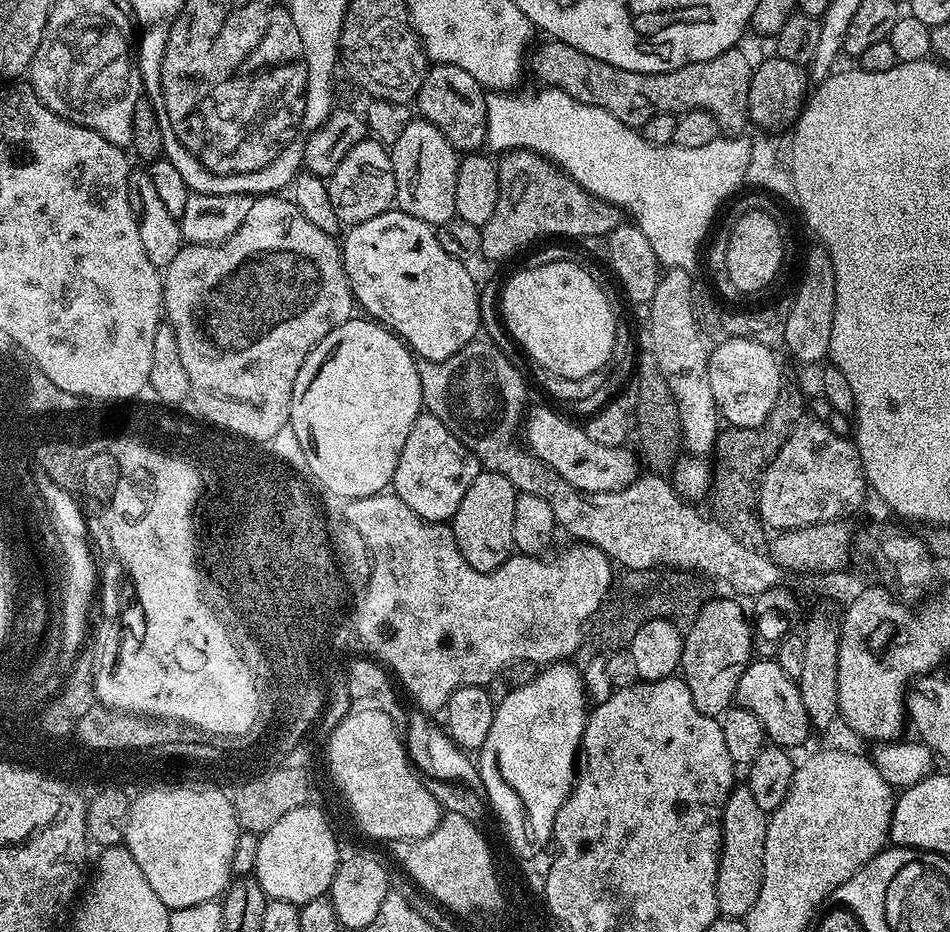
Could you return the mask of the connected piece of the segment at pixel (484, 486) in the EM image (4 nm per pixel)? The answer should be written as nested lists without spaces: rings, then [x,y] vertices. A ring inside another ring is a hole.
[[[481,470],[470,482],[470,490],[466,490],[466,498],[458,502],[458,510],[450,521],[454,538],[458,542],[458,550],[462,550],[462,558],[474,566],[474,570],[493,572],[502,566],[514,552],[514,502],[518,493],[510,478],[497,472]]]

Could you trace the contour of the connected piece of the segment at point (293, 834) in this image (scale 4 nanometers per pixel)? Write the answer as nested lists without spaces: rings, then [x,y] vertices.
[[[309,803],[290,810],[262,833],[254,875],[269,900],[285,900],[299,906],[331,889],[337,863],[336,836],[320,806]]]

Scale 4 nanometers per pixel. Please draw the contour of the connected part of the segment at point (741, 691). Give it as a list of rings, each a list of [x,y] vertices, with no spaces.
[[[775,658],[768,660],[753,659],[747,670],[738,678],[736,687],[735,703],[739,707],[750,710],[758,722],[762,722],[764,735],[773,745],[785,750],[793,750],[799,744],[804,744],[808,740],[808,735],[814,732],[810,718],[806,714],[806,706],[802,706],[802,694],[800,685],[792,680],[778,666]]]

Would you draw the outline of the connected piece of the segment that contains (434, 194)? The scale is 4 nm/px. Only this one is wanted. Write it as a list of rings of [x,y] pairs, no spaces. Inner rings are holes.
[[[414,118],[408,123],[406,130],[402,130],[402,134],[398,134],[396,141],[390,145],[390,155],[396,183],[394,204],[399,211],[410,214],[414,218],[422,218],[422,222],[433,226],[457,219],[454,206],[454,186],[458,186],[458,166],[462,156],[457,148],[450,146],[446,134],[442,134],[442,130],[438,130],[438,126],[434,126],[429,120],[423,118]]]

